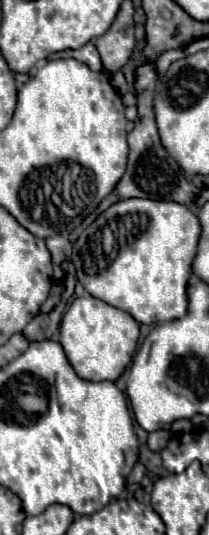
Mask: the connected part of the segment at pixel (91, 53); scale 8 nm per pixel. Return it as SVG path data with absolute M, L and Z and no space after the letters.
M87 43L81 49L75 49L75 51L73 49L67 49L67 51L61 51L61 53L55 53L53 55L53 59L61 59L61 57L73 57L77 61L83 61L93 71L101 71L103 69L101 57L99 57L99 53L97 53L97 49L95 49L93 43Z

